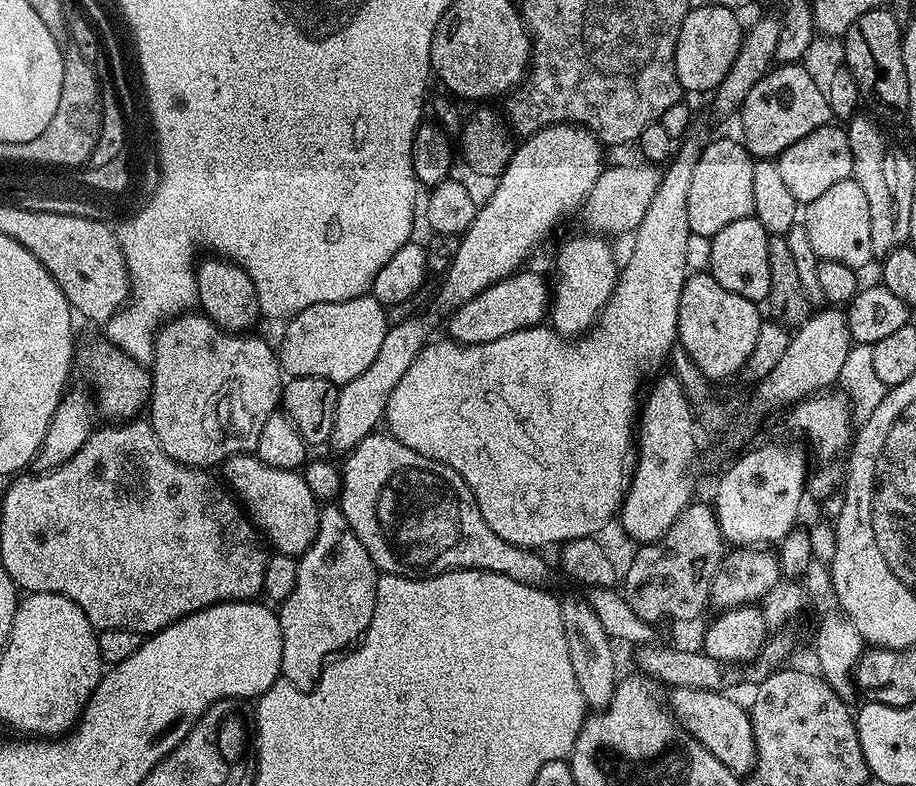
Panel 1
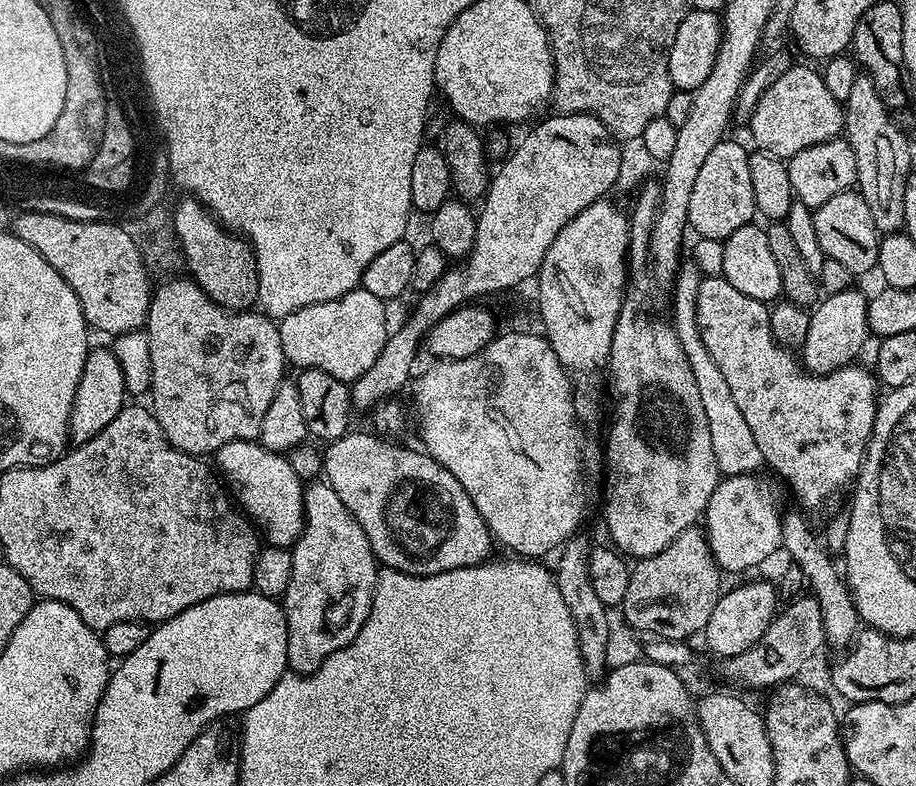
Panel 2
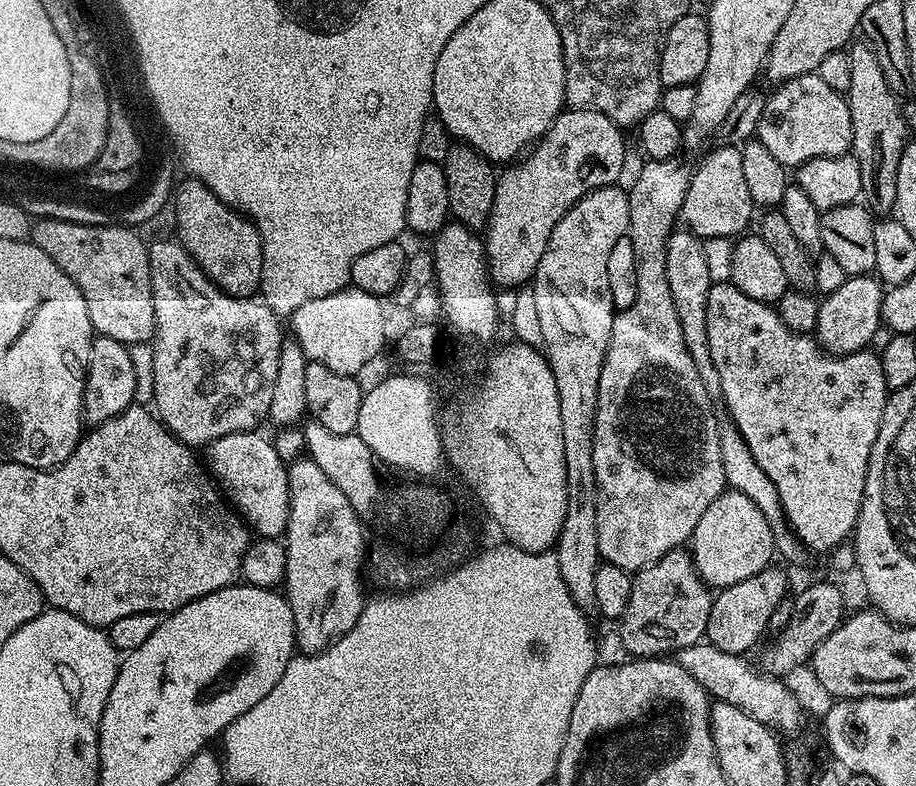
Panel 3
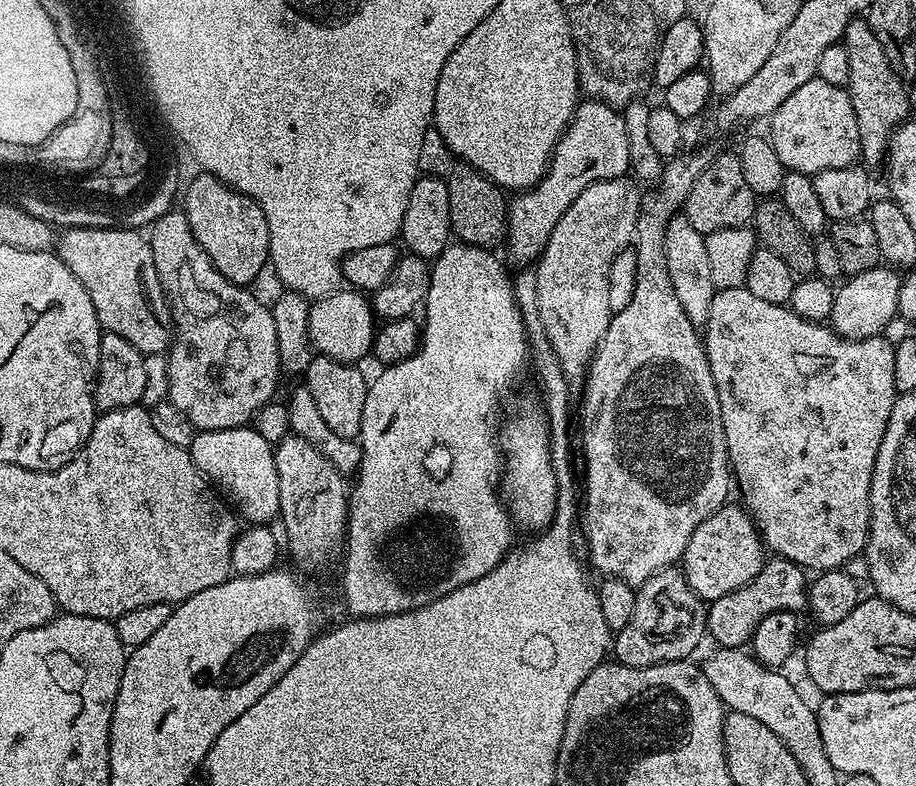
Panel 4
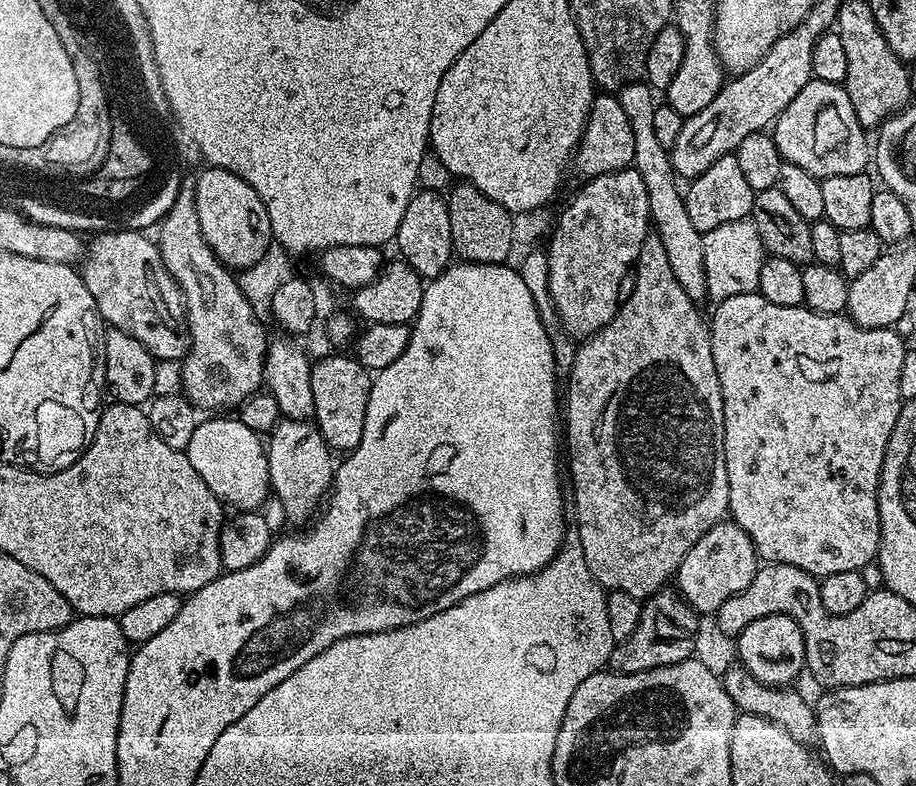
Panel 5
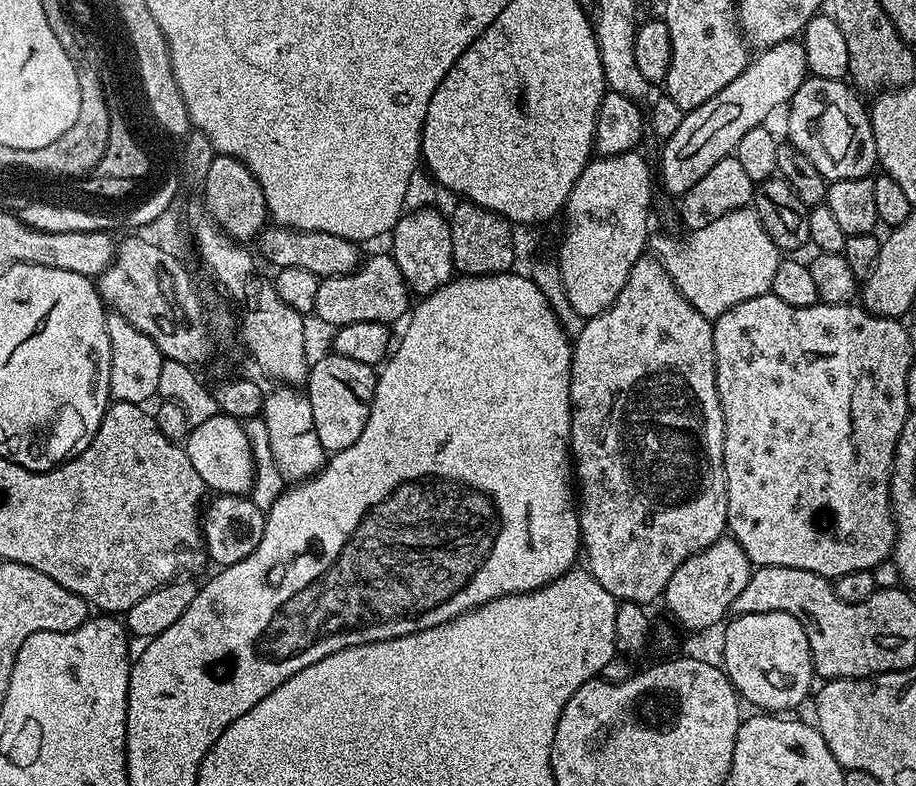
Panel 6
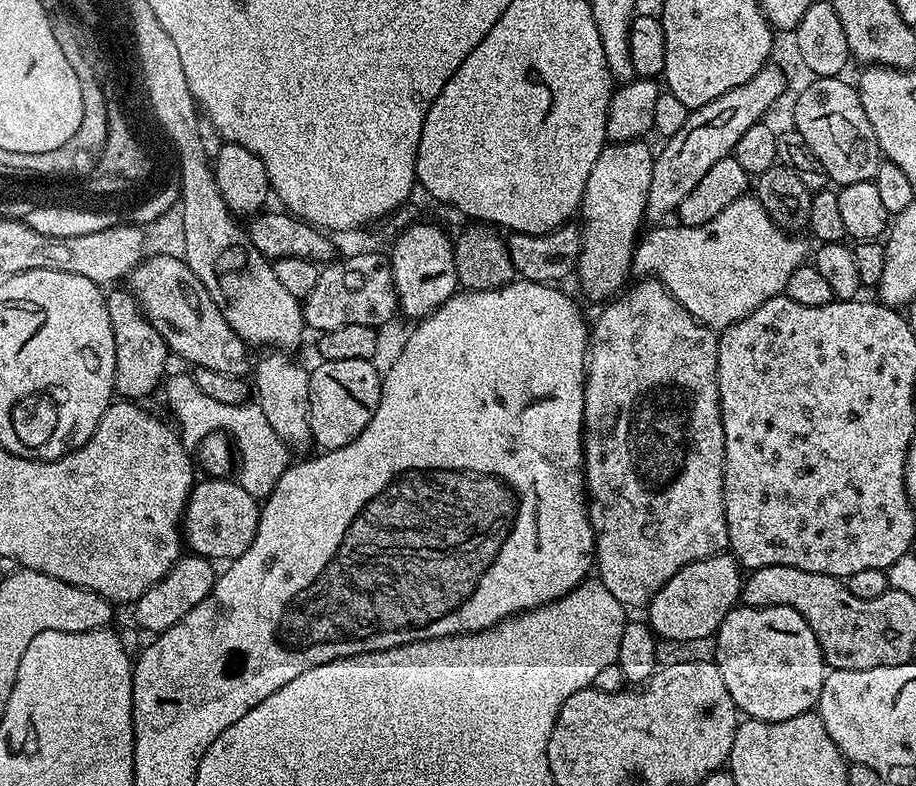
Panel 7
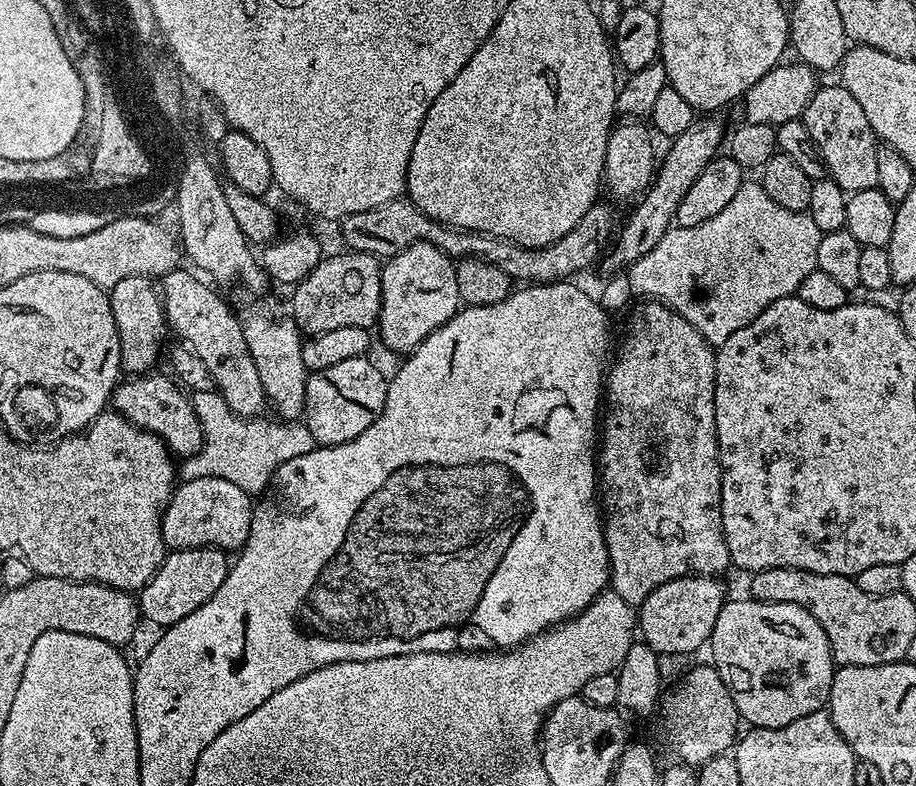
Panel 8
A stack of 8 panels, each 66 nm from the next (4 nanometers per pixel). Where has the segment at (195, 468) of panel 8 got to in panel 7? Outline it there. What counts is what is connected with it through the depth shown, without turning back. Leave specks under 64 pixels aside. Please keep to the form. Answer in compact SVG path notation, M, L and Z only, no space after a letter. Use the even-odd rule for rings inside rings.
M191 374L171 376L169 375L163 381L162 393L164 392L165 398L168 399L169 410L176 415L176 420L180 423L178 435L184 441L184 447L189 450L195 449L200 440L206 438L206 434L223 432L235 448L234 479L236 483L242 486L242 490L246 490L246 494L250 494L256 500L261 502L267 500L268 495L274 490L274 486L278 486L278 478L282 478L282 474L288 468L290 463L288 451L290 451L290 448L285 441L278 438L274 426L270 426L270 422L266 422L266 414L262 414L259 403L252 402L247 406L244 404L223 404L214 398L208 397L207 394L202 394L202 390L198 390Z

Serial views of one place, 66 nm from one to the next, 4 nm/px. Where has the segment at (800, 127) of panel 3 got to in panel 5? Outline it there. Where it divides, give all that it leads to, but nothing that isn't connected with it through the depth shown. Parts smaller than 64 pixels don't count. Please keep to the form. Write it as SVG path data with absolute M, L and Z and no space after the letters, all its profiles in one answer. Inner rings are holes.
M812 79L798 90L794 102L782 110L770 135L785 162L802 166L802 170L821 178L858 174L870 164L869 133L858 122L858 114L854 114L850 94L843 84Z

